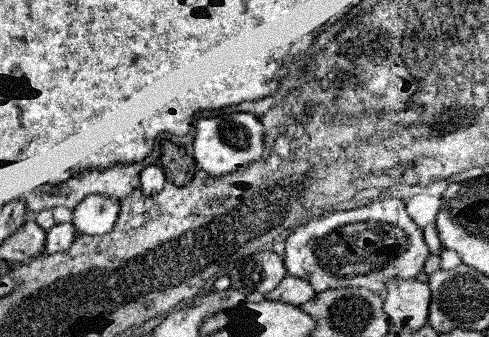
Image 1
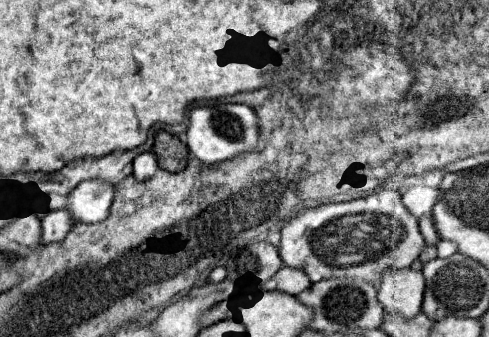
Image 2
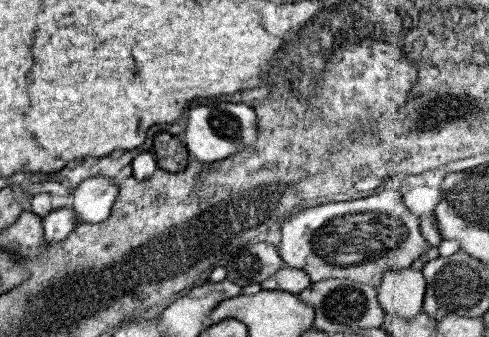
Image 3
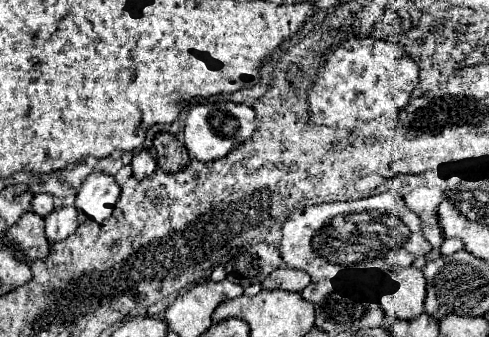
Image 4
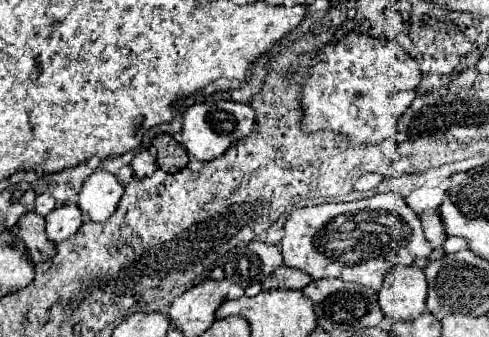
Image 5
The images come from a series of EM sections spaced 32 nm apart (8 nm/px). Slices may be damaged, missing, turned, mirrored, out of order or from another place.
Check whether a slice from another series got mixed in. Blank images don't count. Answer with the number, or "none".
none

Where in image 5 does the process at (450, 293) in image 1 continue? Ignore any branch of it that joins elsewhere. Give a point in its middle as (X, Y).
(463, 284)

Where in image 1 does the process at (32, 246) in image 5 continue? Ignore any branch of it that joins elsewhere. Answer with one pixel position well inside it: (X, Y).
(21, 246)

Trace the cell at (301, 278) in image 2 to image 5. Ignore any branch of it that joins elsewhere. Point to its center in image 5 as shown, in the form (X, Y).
(285, 278)

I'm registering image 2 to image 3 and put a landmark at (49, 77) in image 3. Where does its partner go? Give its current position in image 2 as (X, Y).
(49, 77)

